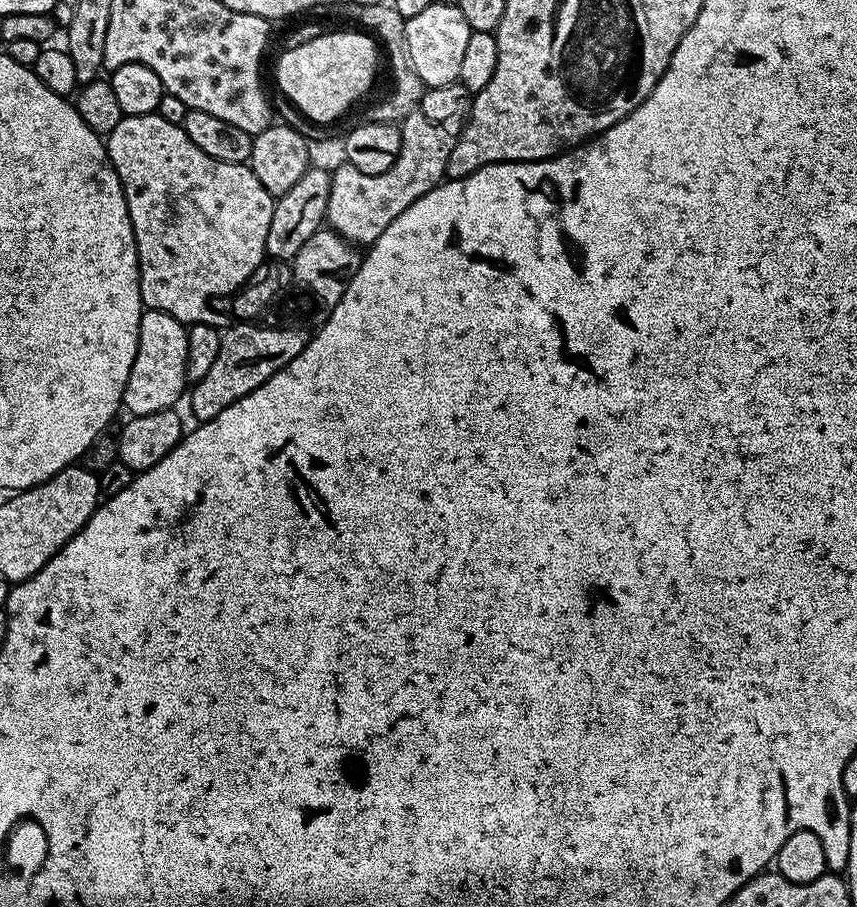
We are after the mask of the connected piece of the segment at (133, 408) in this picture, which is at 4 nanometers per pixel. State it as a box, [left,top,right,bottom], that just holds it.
[124,308,188,416]

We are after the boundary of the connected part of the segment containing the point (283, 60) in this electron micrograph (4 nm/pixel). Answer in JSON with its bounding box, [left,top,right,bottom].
[277,31,382,126]

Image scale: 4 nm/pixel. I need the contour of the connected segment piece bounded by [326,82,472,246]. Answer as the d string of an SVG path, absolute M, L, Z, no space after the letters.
M459 82L427 89L419 106L402 122L402 146L390 170L382 174L362 174L362 170L347 162L331 169L327 227L339 232L351 244L372 245L402 210L414 206L418 198L445 179L450 150L454 150L471 110L472 96Z

